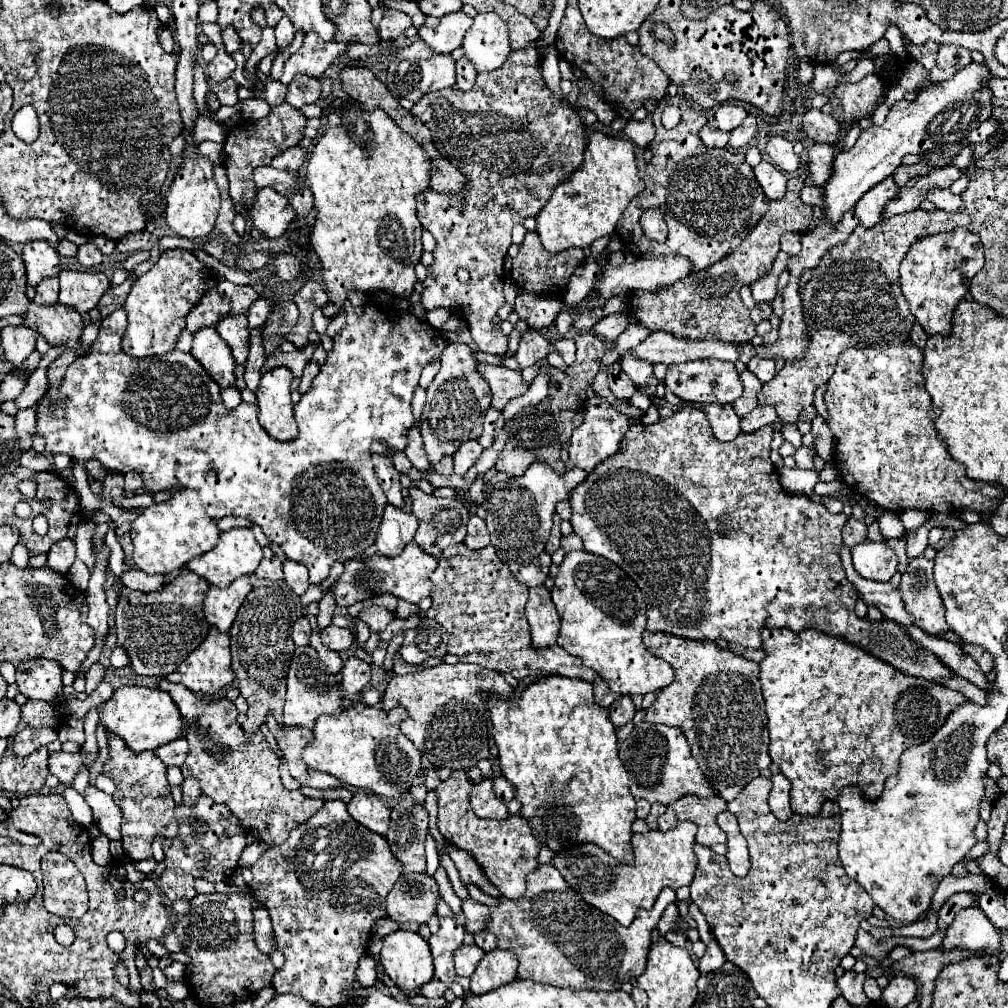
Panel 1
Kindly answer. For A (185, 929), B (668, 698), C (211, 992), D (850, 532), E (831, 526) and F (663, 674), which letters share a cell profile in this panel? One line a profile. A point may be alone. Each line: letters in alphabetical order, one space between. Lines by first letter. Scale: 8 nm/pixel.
A C
B
D
E
F

